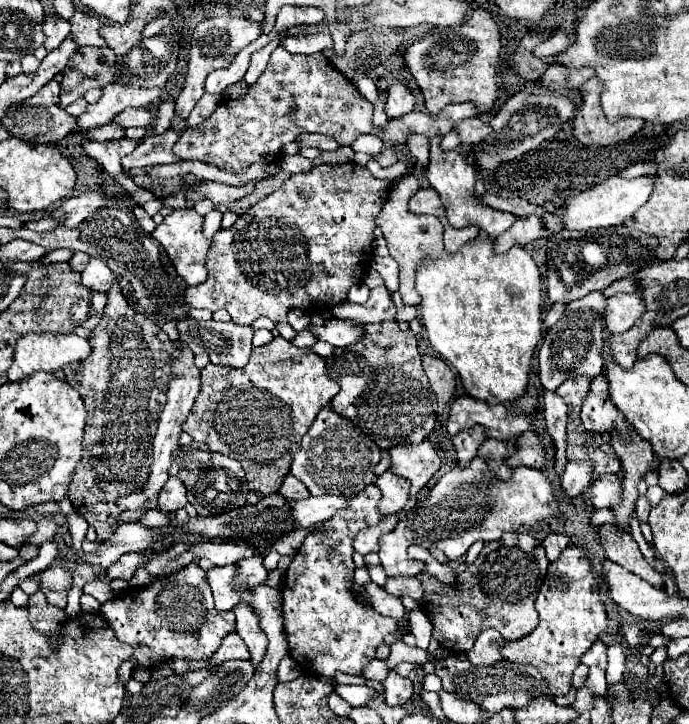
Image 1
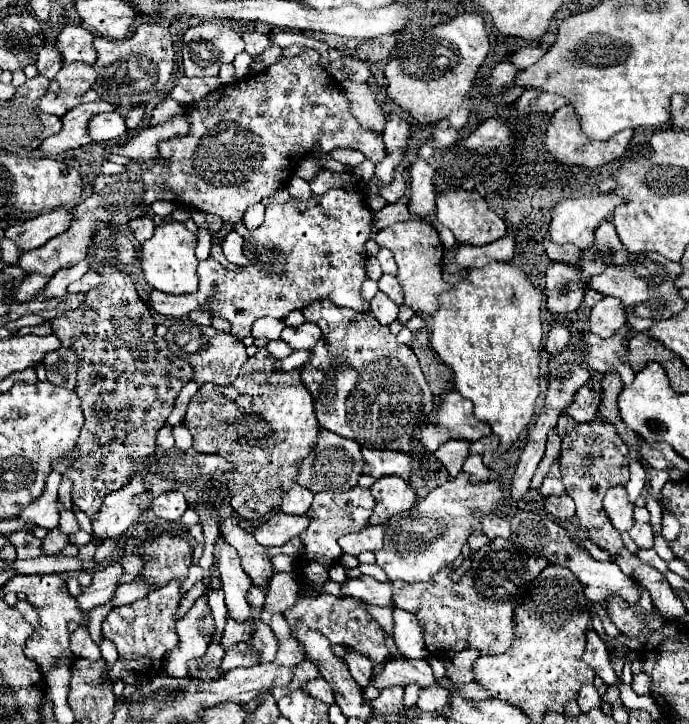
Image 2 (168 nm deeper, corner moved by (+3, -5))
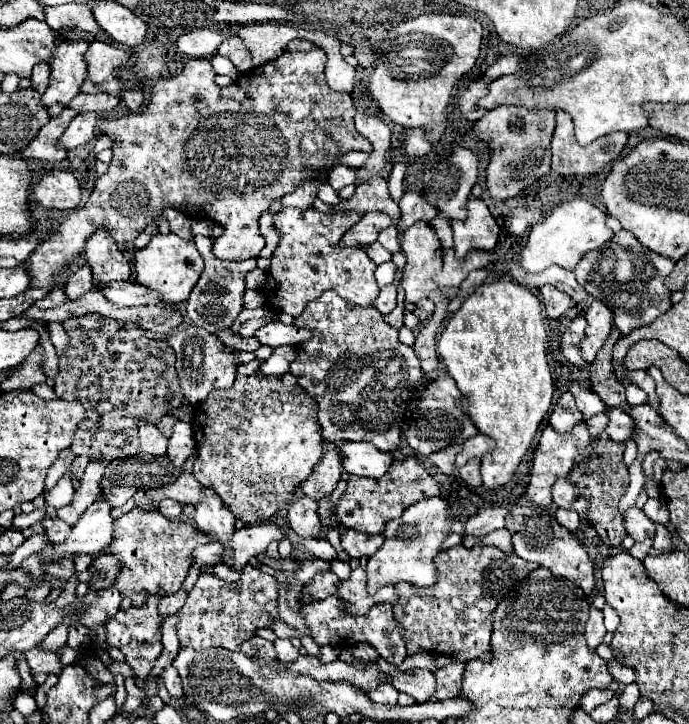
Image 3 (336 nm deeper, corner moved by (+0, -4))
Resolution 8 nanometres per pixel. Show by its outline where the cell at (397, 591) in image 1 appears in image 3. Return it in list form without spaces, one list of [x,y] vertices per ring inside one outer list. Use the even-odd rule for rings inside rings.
[[[325,571],[323,575],[315,575],[313,581],[303,585],[301,597],[309,595],[313,601],[321,601],[321,599],[325,599],[329,595],[337,595],[337,587],[335,587],[337,581],[339,581],[337,575],[331,573],[331,571]]]

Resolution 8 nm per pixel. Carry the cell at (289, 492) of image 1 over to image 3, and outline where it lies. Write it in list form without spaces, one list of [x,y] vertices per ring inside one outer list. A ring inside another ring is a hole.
[[[299,497],[291,507],[289,507],[289,525],[291,529],[307,539],[317,539],[319,537],[319,527],[321,527],[321,519],[317,513],[317,501],[311,497]]]

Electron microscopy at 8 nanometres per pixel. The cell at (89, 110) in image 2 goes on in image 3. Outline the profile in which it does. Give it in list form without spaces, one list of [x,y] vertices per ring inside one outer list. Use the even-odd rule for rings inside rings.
[[[65,107],[61,111],[61,115],[51,117],[47,125],[43,125],[39,129],[39,135],[35,135],[35,139],[19,153],[23,159],[41,159],[41,161],[63,161],[67,157],[67,151],[63,151],[59,147],[59,137],[63,135],[67,123],[77,115],[77,111]]]

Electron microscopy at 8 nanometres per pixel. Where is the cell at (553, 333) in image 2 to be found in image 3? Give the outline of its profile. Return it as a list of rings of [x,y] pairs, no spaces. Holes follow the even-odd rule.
[[[573,383],[569,391],[573,393],[573,397],[575,397],[575,401],[577,401],[577,407],[579,407],[579,411],[583,413],[583,417],[585,417],[585,419],[605,411],[603,401],[601,401],[593,391],[585,391],[585,389],[583,389],[583,387],[579,387],[577,383]]]

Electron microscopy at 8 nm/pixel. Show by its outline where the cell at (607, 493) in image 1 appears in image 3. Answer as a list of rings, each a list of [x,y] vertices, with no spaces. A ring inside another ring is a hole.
[[[637,507],[627,511],[625,527],[627,527],[627,533],[635,541],[643,541],[643,539],[655,535],[655,523],[651,519],[647,519],[647,515],[641,509],[637,509]]]

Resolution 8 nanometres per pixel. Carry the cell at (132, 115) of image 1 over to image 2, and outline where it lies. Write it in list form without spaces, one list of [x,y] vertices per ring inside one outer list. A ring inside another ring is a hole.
[[[118,112],[110,114],[98,114],[90,120],[88,132],[94,142],[104,142],[104,140],[116,140],[126,134],[126,120]]]

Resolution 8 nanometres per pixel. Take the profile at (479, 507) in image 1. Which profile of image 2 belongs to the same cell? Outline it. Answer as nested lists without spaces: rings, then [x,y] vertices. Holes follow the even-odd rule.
[[[460,472],[454,480],[448,480],[446,484],[434,488],[424,500],[416,502],[414,508],[392,516],[386,524],[386,532],[384,532],[384,548],[380,552],[376,552],[376,564],[388,574],[388,580],[404,580],[404,582],[426,582],[428,578],[432,578],[442,566],[452,564],[460,554],[462,554],[462,546],[468,542],[468,536],[472,532],[482,532],[482,524],[480,518],[482,516],[496,516],[500,512],[500,506],[504,506],[506,500],[500,504],[500,482],[498,480],[490,480],[490,482],[482,482],[482,484],[470,484],[466,472]]]

